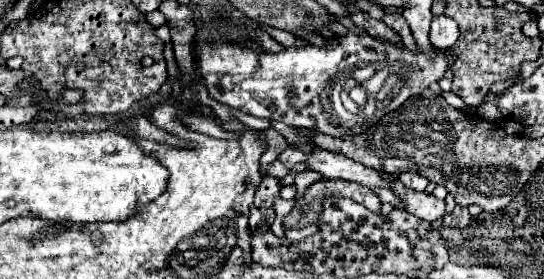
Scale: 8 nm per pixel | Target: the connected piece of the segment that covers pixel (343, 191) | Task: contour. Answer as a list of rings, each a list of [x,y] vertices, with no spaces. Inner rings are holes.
[[[322,179],[313,183],[299,199],[295,199],[295,205],[291,212],[283,219],[284,227],[303,228],[305,226],[316,224],[319,213],[322,211],[322,202],[325,197],[337,195],[337,197],[351,197],[369,209],[381,211],[381,201],[377,195],[359,185],[359,183],[347,182],[340,179]],[[287,222],[287,225],[285,224]],[[295,223],[295,225],[293,225]]]

